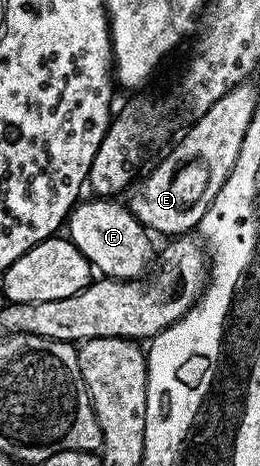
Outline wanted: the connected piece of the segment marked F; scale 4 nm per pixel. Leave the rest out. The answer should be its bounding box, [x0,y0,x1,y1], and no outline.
[66,197,153,278]

